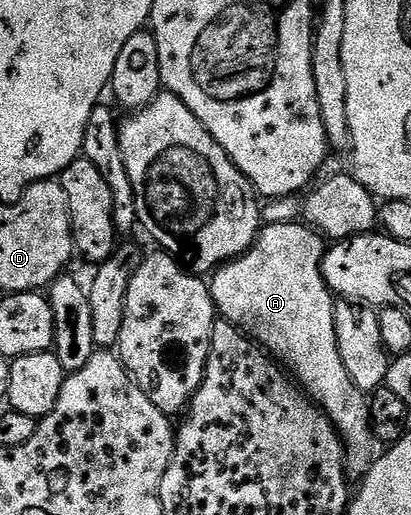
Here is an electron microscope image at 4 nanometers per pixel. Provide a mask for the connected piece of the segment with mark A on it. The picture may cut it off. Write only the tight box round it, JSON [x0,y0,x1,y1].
[210,222,374,477]

